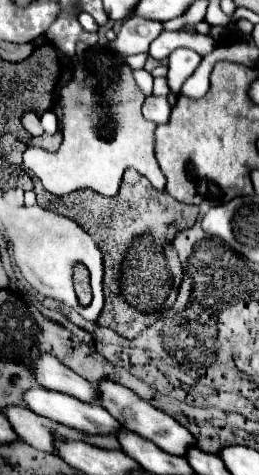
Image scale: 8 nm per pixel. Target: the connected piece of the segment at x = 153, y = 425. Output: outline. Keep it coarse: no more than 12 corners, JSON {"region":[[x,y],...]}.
{"region":[[104,381],[100,405],[170,455],[194,435],[132,389]]}

